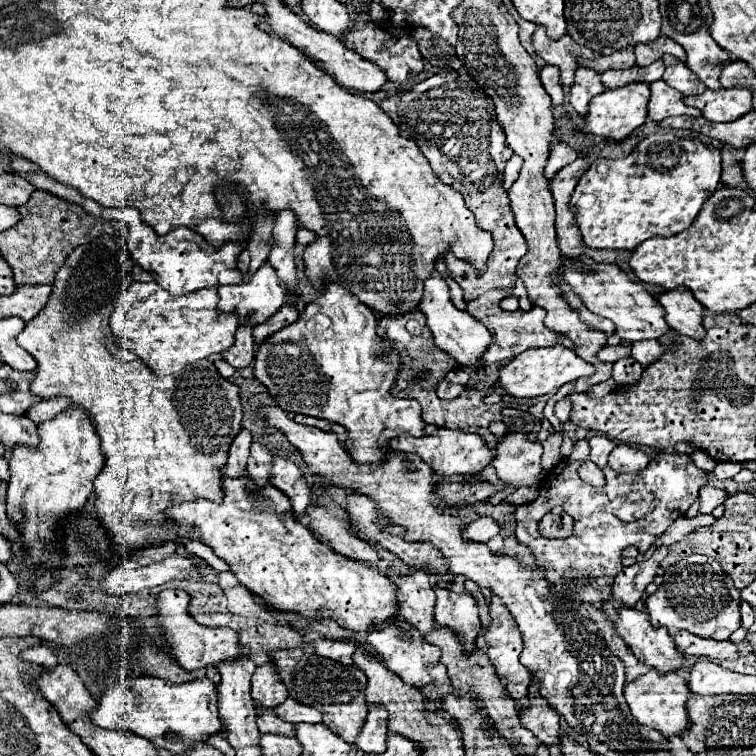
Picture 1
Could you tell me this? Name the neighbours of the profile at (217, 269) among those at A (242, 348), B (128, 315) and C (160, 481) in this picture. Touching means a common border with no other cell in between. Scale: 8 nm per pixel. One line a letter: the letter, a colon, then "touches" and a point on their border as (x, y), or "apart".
A: apart
B: touches (182, 294)
C: touches (130, 254)

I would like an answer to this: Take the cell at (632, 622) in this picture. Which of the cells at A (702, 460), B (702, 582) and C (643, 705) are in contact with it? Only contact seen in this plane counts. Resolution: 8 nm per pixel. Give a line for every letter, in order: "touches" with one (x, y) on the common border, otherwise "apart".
A: apart
B: touches (657, 626)
C: touches (663, 674)

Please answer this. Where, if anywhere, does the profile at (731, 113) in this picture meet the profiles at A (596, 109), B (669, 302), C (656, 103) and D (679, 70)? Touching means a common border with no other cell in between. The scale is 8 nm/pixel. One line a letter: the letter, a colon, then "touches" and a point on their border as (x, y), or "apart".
A: apart
B: apart
C: touches (692, 106)
D: touches (694, 94)

